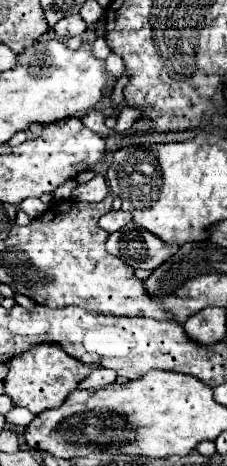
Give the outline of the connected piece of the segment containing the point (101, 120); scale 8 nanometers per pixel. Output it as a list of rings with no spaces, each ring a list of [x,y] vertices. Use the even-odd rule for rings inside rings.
[[[92,110],[92,112],[88,112],[88,114],[82,118],[82,122],[84,122],[84,126],[86,126],[88,130],[94,130],[96,134],[102,134],[102,136],[112,134],[112,130],[106,126],[106,116],[104,116],[102,110]]]

